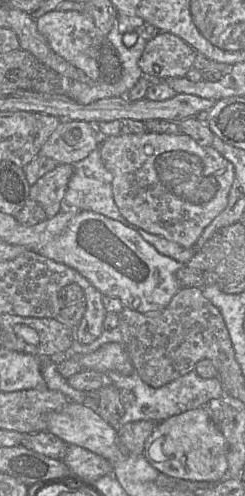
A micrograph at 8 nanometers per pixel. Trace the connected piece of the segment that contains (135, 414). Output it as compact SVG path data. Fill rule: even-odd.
M114 371L108 372L105 375L107 383L111 383L119 390L130 390L135 395L135 402L129 408L125 409L124 415L120 419L120 425L142 420L161 422L173 415L202 407L211 399L226 395L218 378L204 379L195 371L191 371L158 388L146 384L136 371L131 375L123 375Z

